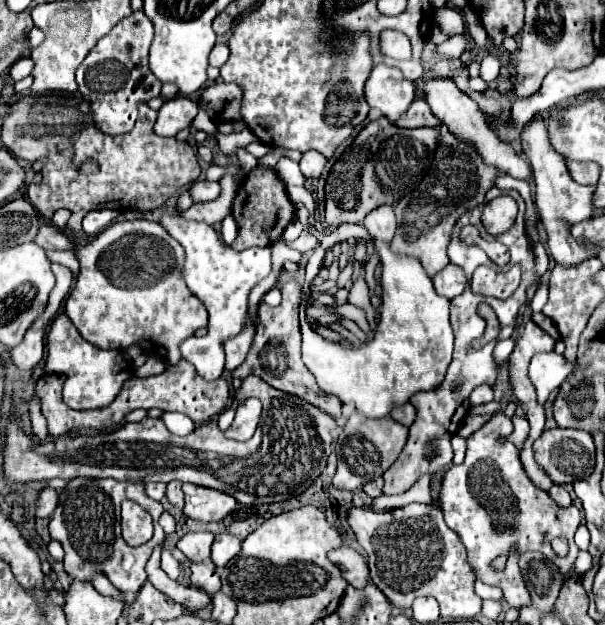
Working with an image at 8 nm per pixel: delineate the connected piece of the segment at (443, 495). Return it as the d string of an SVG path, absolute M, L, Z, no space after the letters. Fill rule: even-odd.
M502 412L492 414L492 420L488 420L488 424L484 424L480 430L476 430L466 442L468 442L468 450L466 450L466 458L460 466L450 466L442 478L440 484L440 492L438 492L438 506L444 512L444 522L450 530L454 530L460 540L464 542L466 550L468 550L468 564L472 566L474 574L478 580L482 580L484 584L496 586L502 590L504 600L512 606L512 608L524 608L530 606L530 592L528 592L528 582L522 576L522 570L518 566L518 560L524 552L540 552L548 562L556 564L558 574L562 578L566 578L572 570L574 570L574 562L578 556L578 546L574 544L574 532L576 528L582 524L580 518L580 510L576 506L558 506L552 496L546 490L540 490L538 486L532 484L532 480L528 478L520 458L518 458L518 448L512 442L504 442L498 444L498 438L502 436L510 436L514 430L512 420L506 418ZM556 536L564 536L570 544L570 552L566 558L558 558L552 552L550 540ZM498 556L506 556L506 566L502 570L494 568L492 562Z

